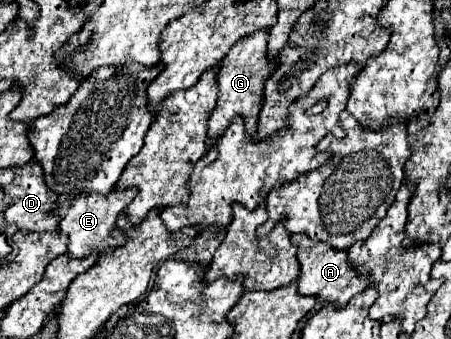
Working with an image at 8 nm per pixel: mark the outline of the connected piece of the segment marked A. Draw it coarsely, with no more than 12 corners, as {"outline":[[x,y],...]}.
{"outline":[[293,235],[299,293],[345,305],[369,287],[347,251]]}

